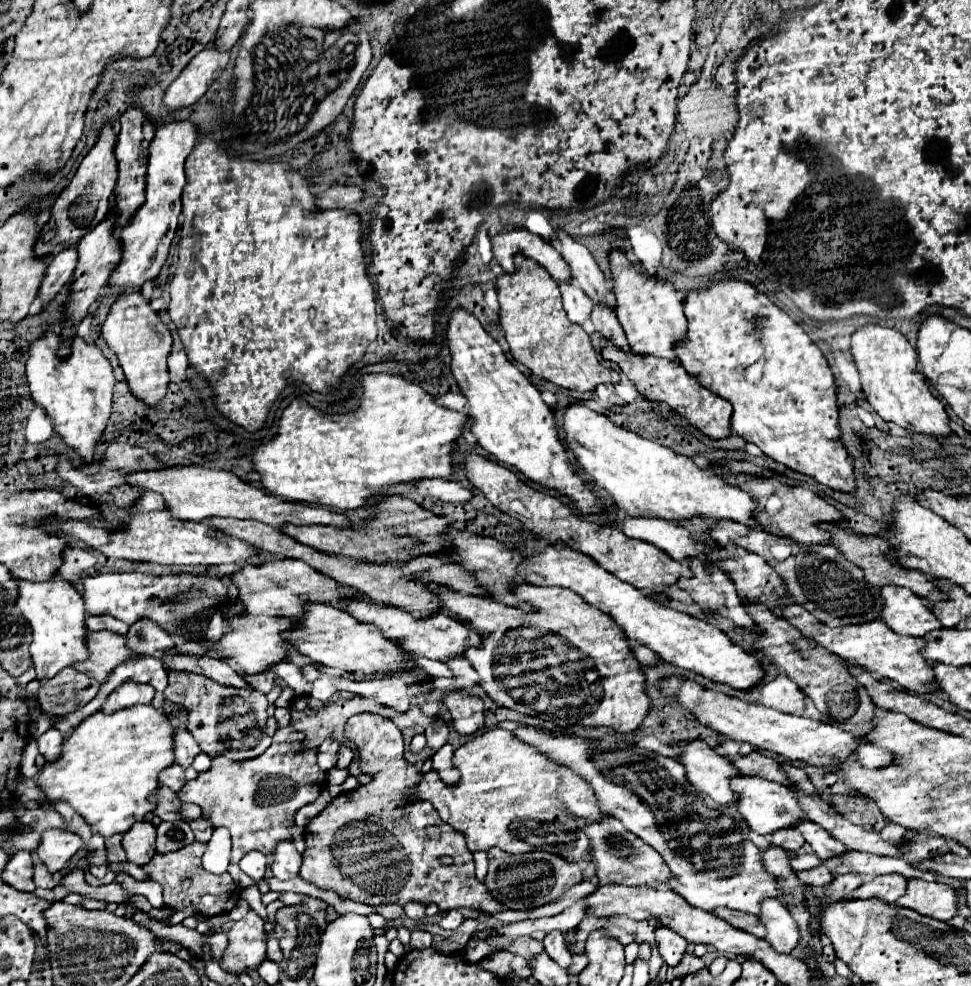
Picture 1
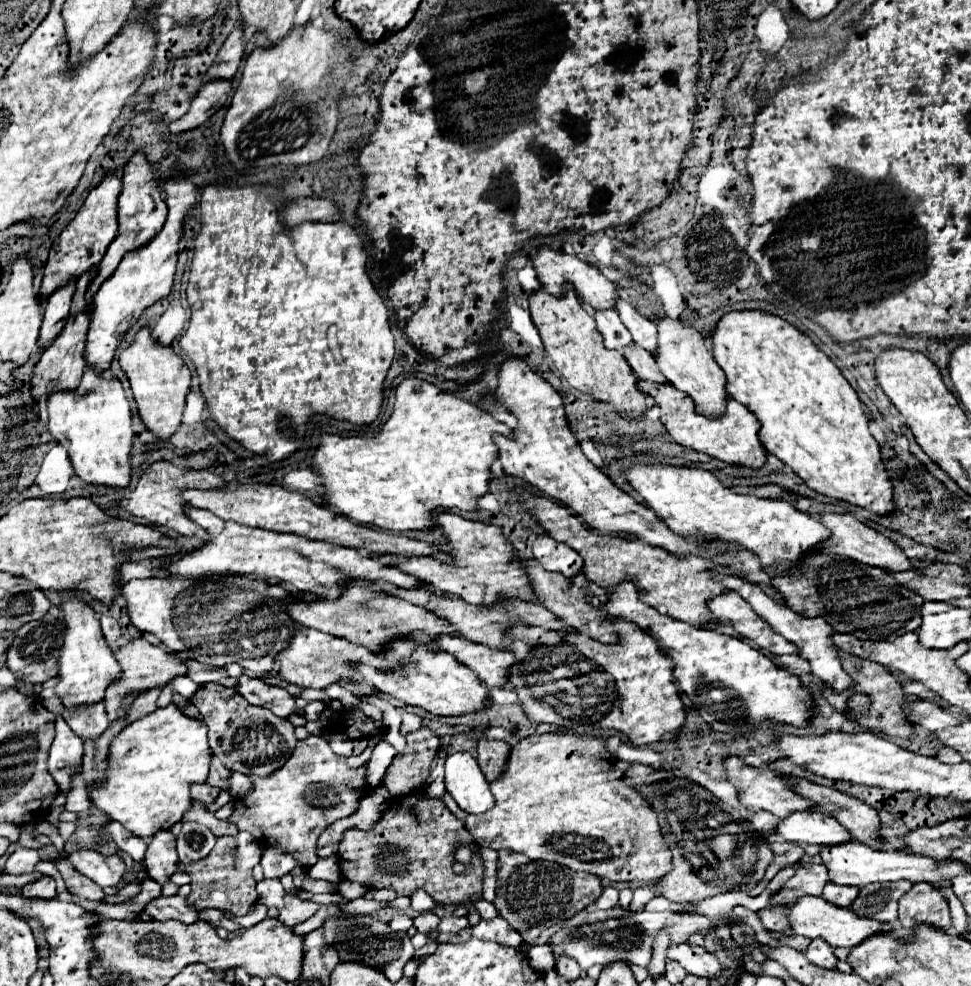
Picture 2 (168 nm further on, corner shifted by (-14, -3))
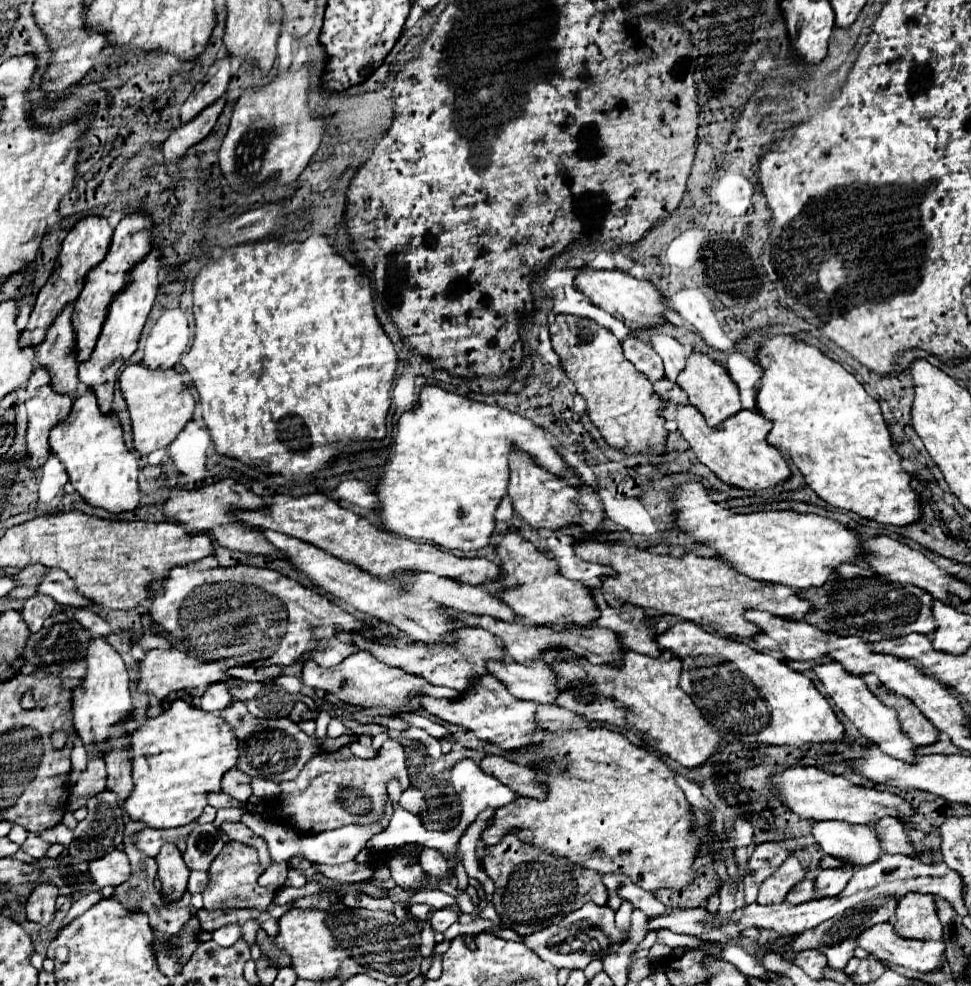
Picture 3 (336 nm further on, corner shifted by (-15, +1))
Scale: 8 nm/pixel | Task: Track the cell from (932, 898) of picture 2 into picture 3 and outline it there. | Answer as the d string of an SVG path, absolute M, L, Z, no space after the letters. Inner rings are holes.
M907 894L897 904L895 912L895 934L913 940L939 940L943 926L937 918L935 898L929 894Z

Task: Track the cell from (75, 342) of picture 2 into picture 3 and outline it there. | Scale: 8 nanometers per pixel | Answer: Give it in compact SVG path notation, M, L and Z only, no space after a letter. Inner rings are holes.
M35 370L33 376L27 382L27 414L29 414L29 428L27 428L27 458L29 458L29 470L37 470L47 462L49 456L49 444L47 444L47 436L51 432L51 428L55 428L59 422L63 422L69 412L71 412L71 398L55 394L51 384L49 384L49 374L47 370Z

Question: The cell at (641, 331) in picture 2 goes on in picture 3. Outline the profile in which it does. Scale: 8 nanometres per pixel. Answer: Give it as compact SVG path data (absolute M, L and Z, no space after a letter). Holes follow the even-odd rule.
M651 332L651 346L655 348L655 352L661 356L661 360L665 364L665 376L671 382L677 382L677 376L683 372L685 360L689 356L687 350L675 338L669 338L669 336L657 334L657 332Z

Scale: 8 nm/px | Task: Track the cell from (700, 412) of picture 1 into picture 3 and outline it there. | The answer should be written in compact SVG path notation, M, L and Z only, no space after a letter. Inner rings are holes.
M667 406L663 416L673 418L679 424L679 434L691 444L691 450L697 458L725 484L743 488L743 490L767 490L779 482L789 480L791 468L779 448L767 442L767 434L771 432L771 422L763 418L759 412L741 410L733 418L725 420L717 428L709 428L701 412L693 406Z

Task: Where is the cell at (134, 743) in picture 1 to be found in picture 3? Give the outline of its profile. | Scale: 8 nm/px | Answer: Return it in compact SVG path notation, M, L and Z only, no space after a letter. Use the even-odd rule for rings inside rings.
M175 700L169 710L165 710L157 718L149 718L141 728L131 734L135 790L125 802L127 814L133 820L147 824L149 828L177 828L195 822L207 806L207 794L221 792L223 774L237 766L237 746L239 738L221 716L199 710L185 700Z

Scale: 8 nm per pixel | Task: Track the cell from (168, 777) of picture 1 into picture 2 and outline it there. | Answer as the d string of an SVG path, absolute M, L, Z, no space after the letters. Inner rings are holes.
M192 784L190 794L194 800L200 800L202 804L210 804L218 796L218 788L214 788L210 784Z

